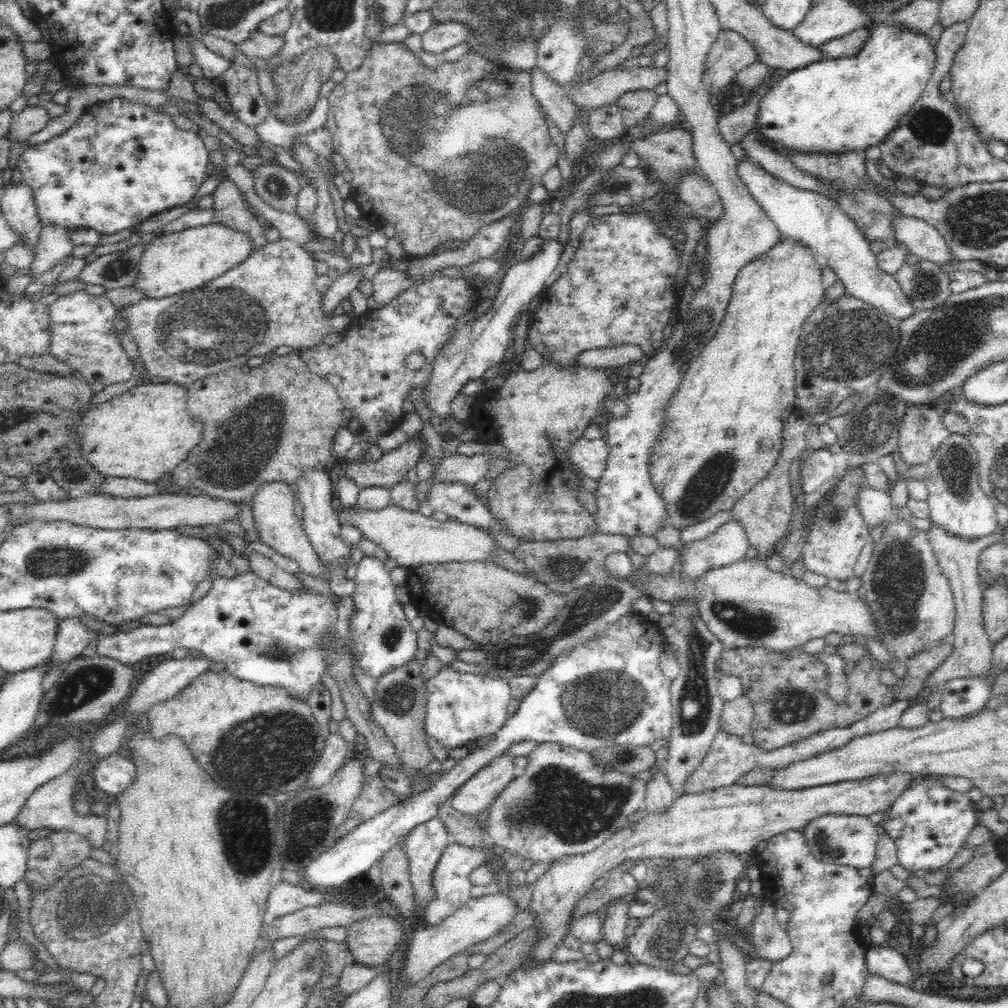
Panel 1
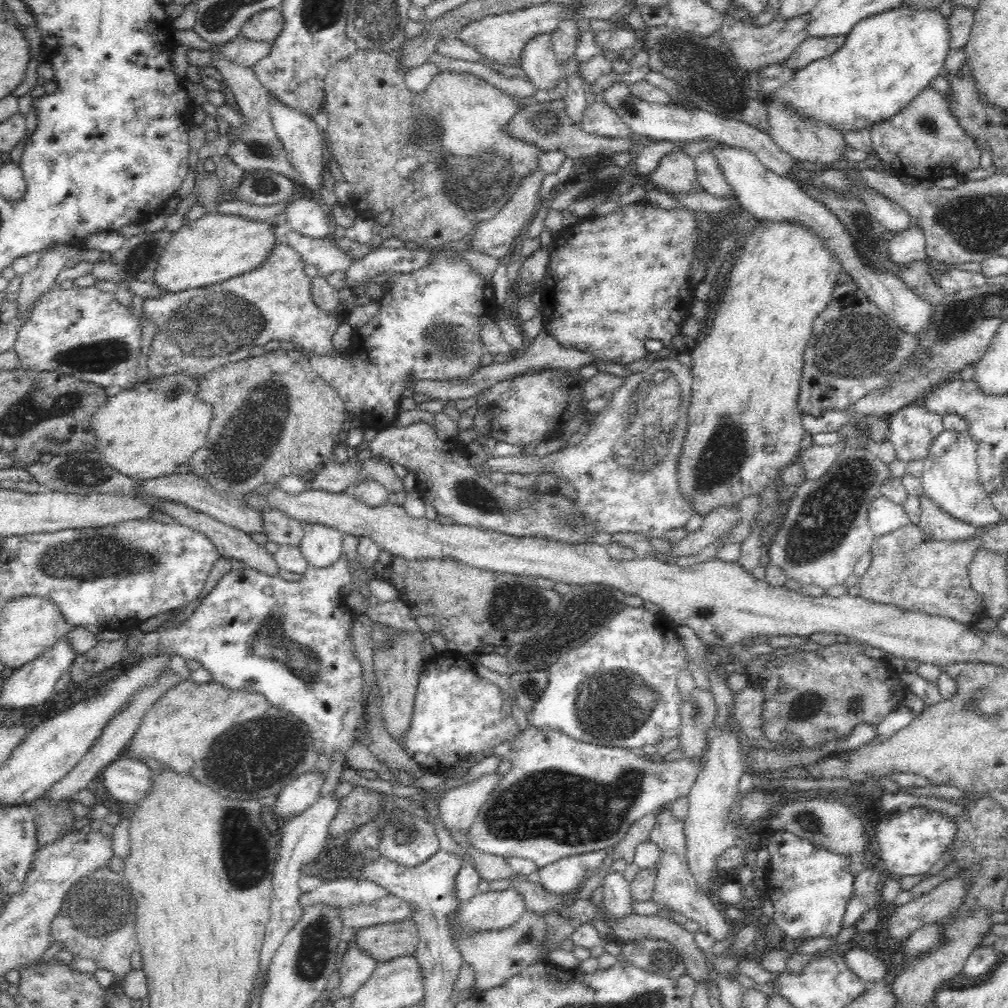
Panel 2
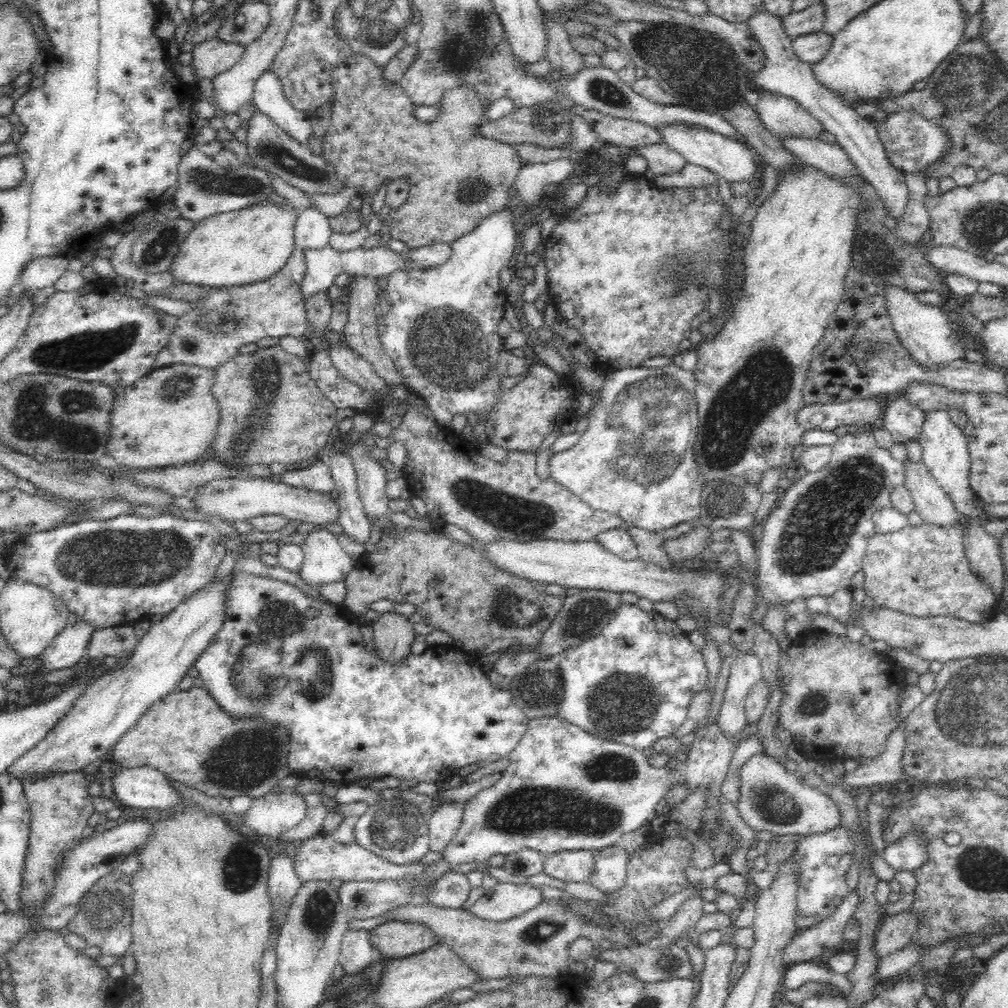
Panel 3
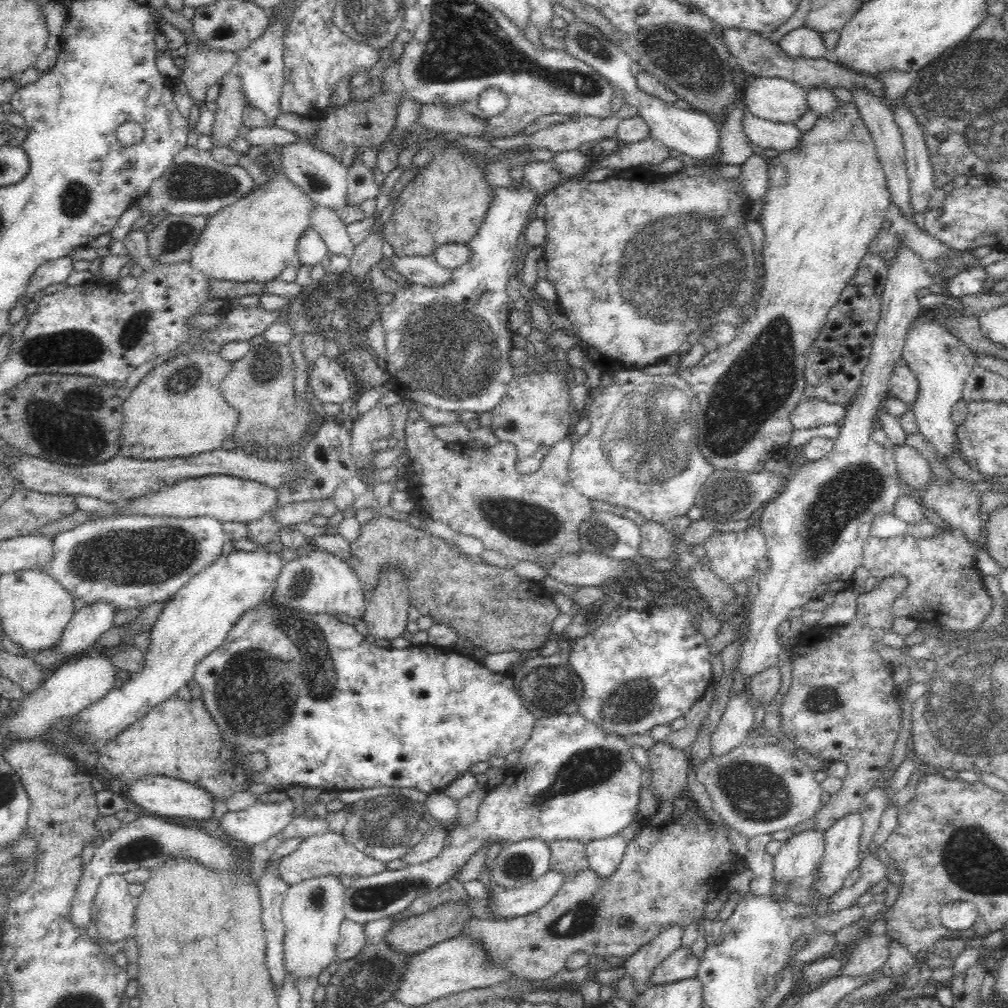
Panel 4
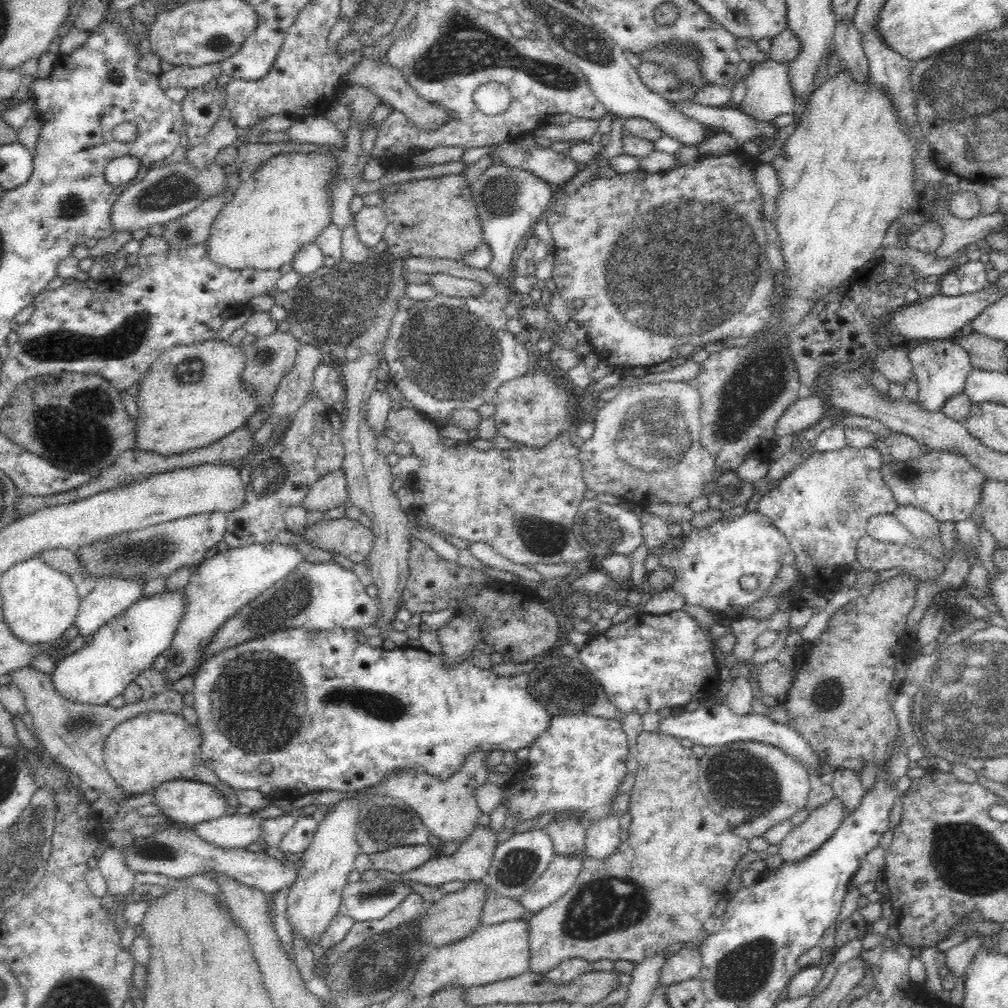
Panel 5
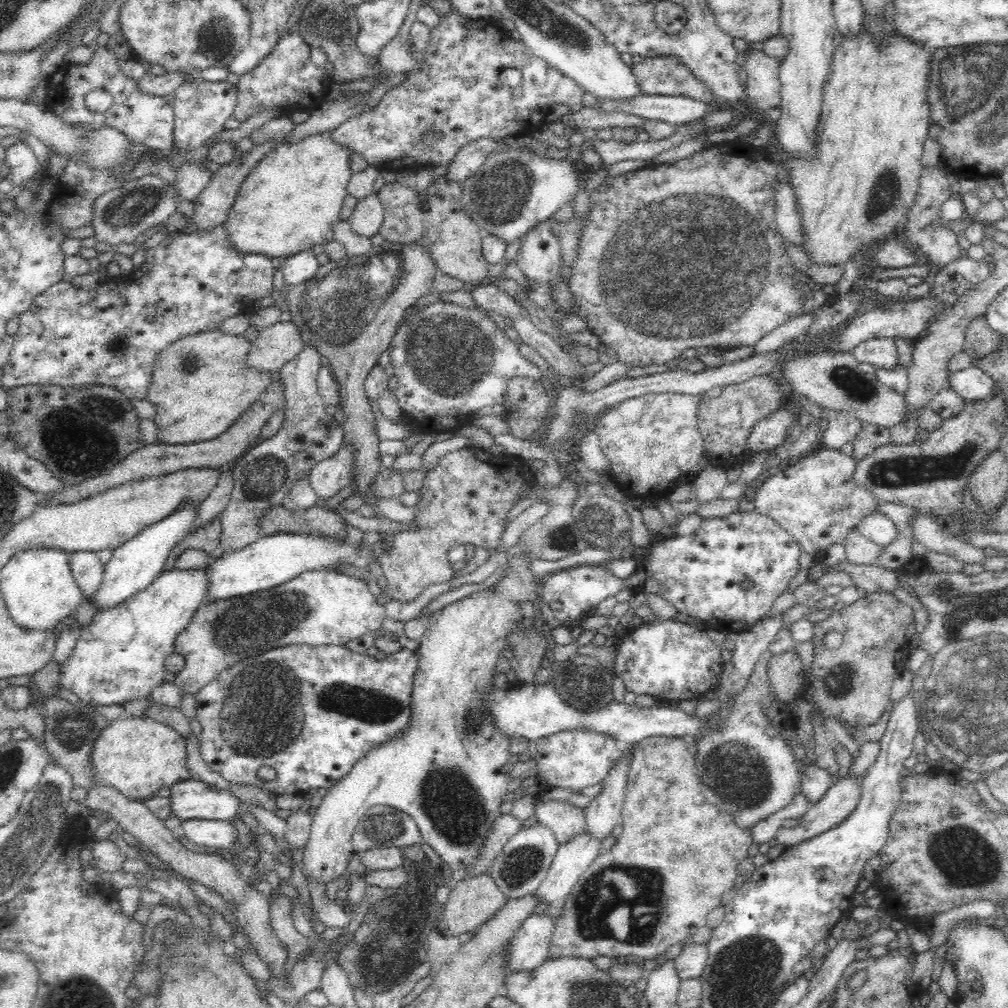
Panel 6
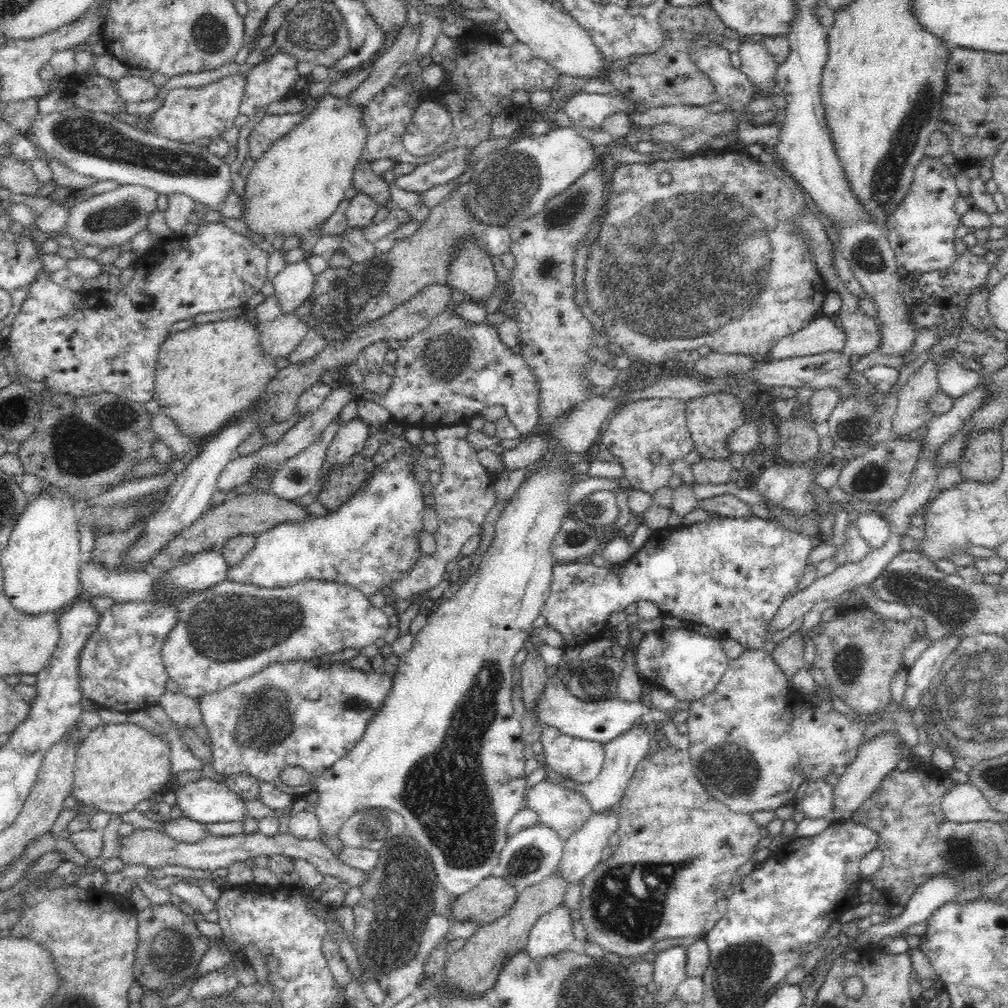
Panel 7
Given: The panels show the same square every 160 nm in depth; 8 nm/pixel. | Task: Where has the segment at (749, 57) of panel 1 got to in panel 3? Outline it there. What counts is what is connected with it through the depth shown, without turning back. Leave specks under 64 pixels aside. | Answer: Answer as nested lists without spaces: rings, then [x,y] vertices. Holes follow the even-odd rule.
[[[814,3],[804,10],[792,11],[787,17],[782,17],[782,26],[792,39],[802,34],[820,32],[823,30],[825,12],[823,3]]]

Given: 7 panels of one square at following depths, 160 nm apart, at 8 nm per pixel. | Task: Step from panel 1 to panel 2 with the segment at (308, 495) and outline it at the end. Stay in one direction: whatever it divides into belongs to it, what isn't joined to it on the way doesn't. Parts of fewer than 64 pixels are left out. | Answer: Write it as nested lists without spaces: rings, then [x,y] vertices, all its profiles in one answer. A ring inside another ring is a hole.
[[[303,524],[304,534],[298,548],[313,568],[330,568],[343,554],[343,533],[319,524]]]

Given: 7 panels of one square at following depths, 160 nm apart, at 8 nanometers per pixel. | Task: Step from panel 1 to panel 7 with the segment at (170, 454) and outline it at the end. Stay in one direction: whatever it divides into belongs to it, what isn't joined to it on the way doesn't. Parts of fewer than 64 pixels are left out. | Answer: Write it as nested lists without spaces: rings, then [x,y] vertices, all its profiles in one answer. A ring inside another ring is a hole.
[[[243,312],[235,317],[193,324],[186,330],[171,334],[162,343],[154,369],[156,381],[153,397],[159,402],[162,412],[176,423],[184,436],[214,436],[237,415],[248,410],[279,372],[276,358],[266,354],[260,347],[261,326],[250,321]]]

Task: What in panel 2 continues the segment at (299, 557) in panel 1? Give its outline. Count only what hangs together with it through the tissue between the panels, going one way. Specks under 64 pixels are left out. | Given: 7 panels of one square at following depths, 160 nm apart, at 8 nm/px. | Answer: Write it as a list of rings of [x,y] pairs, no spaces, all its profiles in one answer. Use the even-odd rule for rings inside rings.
[[[266,509],[261,513],[264,519],[263,533],[266,534],[268,542],[273,542],[278,546],[298,547],[304,534],[301,522],[287,517],[276,509]]]

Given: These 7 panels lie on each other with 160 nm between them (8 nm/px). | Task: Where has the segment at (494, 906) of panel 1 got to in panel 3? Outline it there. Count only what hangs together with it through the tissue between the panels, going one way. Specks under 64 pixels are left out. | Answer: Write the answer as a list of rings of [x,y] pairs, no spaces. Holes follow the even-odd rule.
[[[496,882],[471,908],[478,918],[504,922],[532,910],[545,899],[542,888],[530,883]]]

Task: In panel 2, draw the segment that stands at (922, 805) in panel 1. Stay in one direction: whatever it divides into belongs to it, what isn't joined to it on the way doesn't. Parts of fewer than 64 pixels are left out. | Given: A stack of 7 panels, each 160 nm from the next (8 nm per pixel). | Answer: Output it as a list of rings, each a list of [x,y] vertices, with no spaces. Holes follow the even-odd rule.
[[[910,808],[907,812],[892,814],[890,818],[879,823],[875,832],[877,859],[884,871],[892,872],[898,877],[923,875],[928,872],[949,850],[956,834],[956,823],[952,816],[934,812],[926,808]]]

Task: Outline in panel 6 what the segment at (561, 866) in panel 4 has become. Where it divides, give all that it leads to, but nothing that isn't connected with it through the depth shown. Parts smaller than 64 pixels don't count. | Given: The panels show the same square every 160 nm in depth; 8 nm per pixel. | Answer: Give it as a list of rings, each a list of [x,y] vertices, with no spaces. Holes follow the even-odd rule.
[[[540,793],[534,802],[533,817],[536,822],[552,829],[559,844],[564,844],[576,834],[587,830],[585,809],[569,803],[569,799],[545,799]]]

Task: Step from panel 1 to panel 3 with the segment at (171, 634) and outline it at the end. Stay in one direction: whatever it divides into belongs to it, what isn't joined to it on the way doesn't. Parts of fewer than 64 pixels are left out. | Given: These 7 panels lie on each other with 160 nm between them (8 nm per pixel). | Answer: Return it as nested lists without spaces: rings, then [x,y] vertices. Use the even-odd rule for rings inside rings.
[[[242,573],[236,575],[228,589],[228,604],[226,604],[226,620],[220,628],[220,632],[204,650],[203,654],[196,659],[195,666],[202,679],[204,688],[212,695],[213,700],[231,718],[237,720],[256,720],[266,718],[270,725],[280,726],[288,733],[288,756],[286,765],[294,771],[295,776],[301,778],[318,779],[321,782],[328,780],[337,786],[348,783],[356,783],[361,778],[380,779],[386,776],[417,782],[434,782],[441,785],[458,775],[466,765],[478,763],[491,763],[508,756],[520,742],[522,735],[529,726],[528,716],[517,706],[513,700],[513,693],[508,689],[499,689],[492,685],[486,672],[477,658],[466,651],[449,645],[430,645],[422,654],[410,654],[400,663],[388,663],[378,657],[372,647],[366,646],[362,637],[361,624],[358,616],[352,613],[343,604],[320,602],[306,594],[302,594],[296,586],[262,578],[253,574]]]

